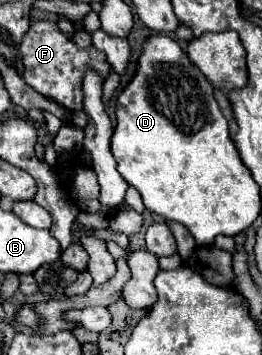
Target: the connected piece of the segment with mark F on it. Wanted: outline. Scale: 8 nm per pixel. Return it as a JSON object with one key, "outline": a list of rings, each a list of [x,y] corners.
{"outline":[[[38,21],[32,23],[28,33],[24,35],[22,43],[20,43],[20,51],[24,57],[24,81],[34,87],[38,93],[42,93],[44,97],[50,97],[58,103],[62,103],[66,109],[76,111],[82,109],[82,77],[86,73],[86,69],[96,69],[102,77],[108,75],[108,61],[106,61],[106,53],[98,51],[96,47],[88,47],[88,49],[78,49],[72,39],[64,37],[56,23],[46,23],[46,21]]]}

